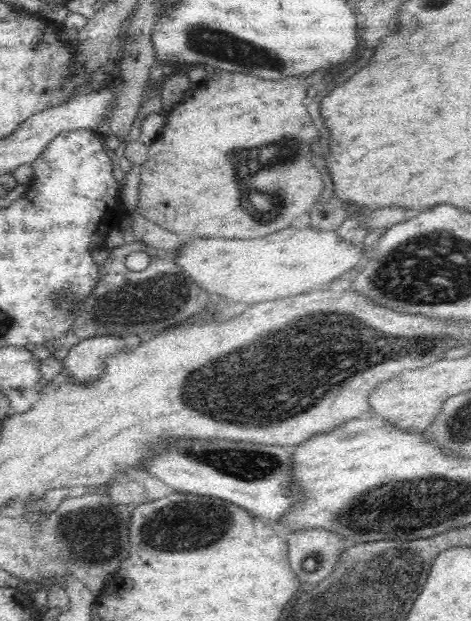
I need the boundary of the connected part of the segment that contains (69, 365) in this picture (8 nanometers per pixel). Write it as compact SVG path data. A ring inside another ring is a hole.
M102 335L85 338L75 344L63 360L64 373L76 383L83 383L100 376L105 369L105 358L126 347L124 337Z

